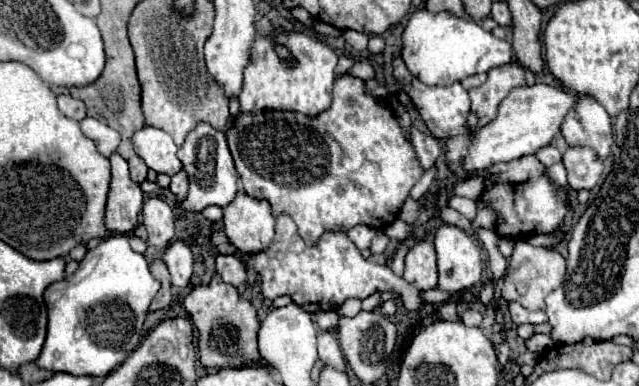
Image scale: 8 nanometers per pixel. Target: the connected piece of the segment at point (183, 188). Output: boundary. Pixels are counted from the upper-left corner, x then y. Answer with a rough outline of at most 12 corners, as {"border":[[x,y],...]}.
{"border":[[181,170],[171,178],[171,190],[179,200],[187,196],[187,174]]}

